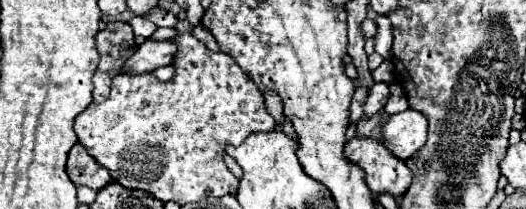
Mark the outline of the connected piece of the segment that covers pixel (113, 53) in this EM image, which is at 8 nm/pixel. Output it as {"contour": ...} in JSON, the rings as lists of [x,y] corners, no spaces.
{"contour":[[[109,22],[97,34],[97,48],[101,54],[101,62],[93,76],[93,102],[103,102],[109,98],[109,86],[113,76],[121,74],[125,62],[137,52],[135,34],[129,24]]]}

